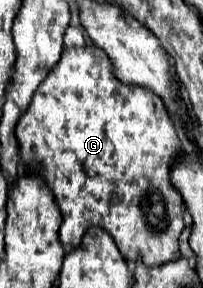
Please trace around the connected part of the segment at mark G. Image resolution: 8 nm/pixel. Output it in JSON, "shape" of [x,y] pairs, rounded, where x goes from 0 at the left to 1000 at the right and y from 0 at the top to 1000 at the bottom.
{"shape":[[[468,163],[310,170],[291,219],[182,302],[163,351],[84,427],[84,490],[103,531],[103,587],[163,580],[261,656],[271,698],[310,747],[291,795],[320,858],[379,858],[429,788],[507,788],[567,830],[616,899],[704,892],[724,927],[773,927],[862,899],[872,830],[911,788],[901,684],[842,635],[842,580],[911,538],[901,497],[872,469],[862,427],[813,392],[813,365],[744,316],[675,316],[665,302],[596,302],[537,247],[537,205]]]}

